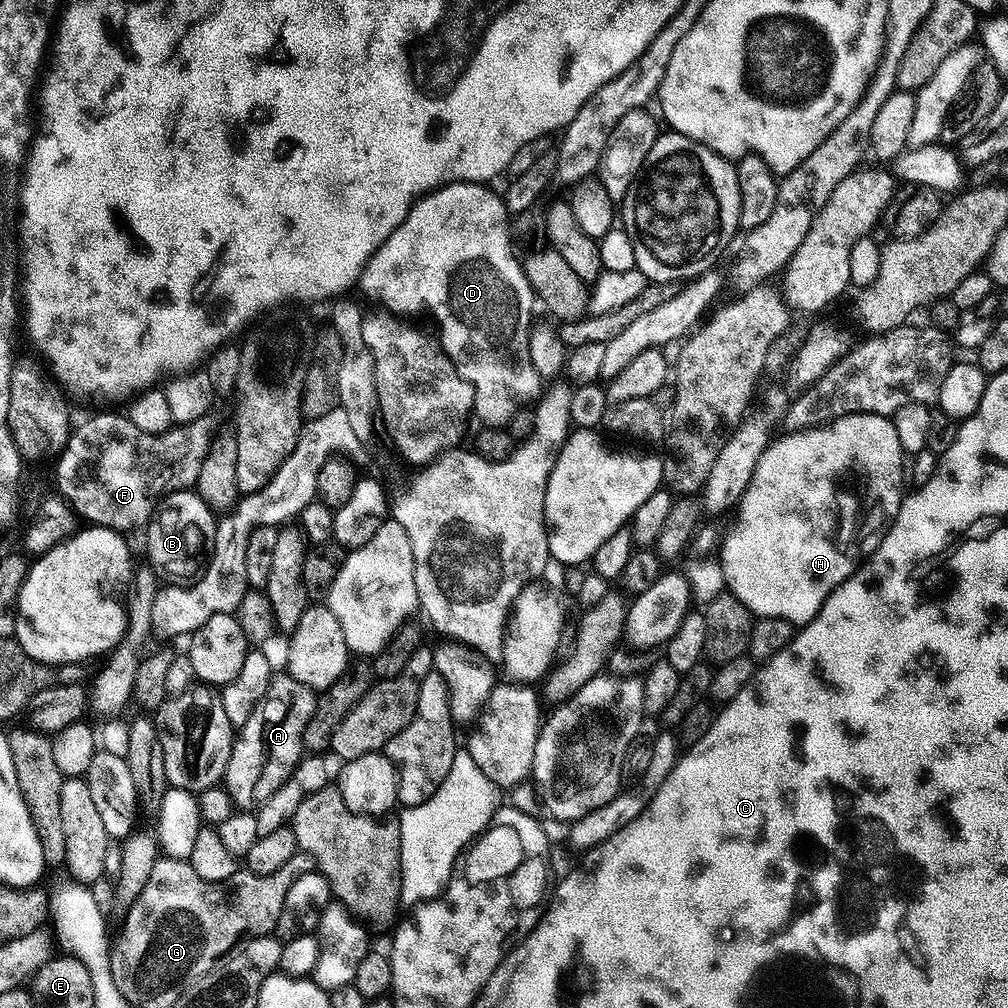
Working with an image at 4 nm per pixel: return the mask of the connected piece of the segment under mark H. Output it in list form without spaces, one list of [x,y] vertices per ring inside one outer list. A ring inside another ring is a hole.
[[[855,412],[849,416],[843,416],[837,420],[831,420],[826,426],[818,428],[803,428],[800,432],[788,432],[771,441],[767,450],[758,458],[758,466],[754,466],[754,478],[750,478],[750,486],[746,486],[744,496],[740,499],[735,509],[736,521],[720,548],[718,559],[721,564],[722,574],[725,576],[726,588],[731,595],[738,598],[751,610],[753,617],[782,618],[793,626],[803,626],[810,623],[816,617],[818,610],[826,602],[826,598],[846,578],[856,573],[857,568],[873,556],[878,546],[884,541],[884,535],[888,533],[888,527],[896,520],[900,509],[900,501],[906,495],[906,453],[898,442],[898,434],[894,431],[891,419],[887,416],[870,414],[869,412]]]

